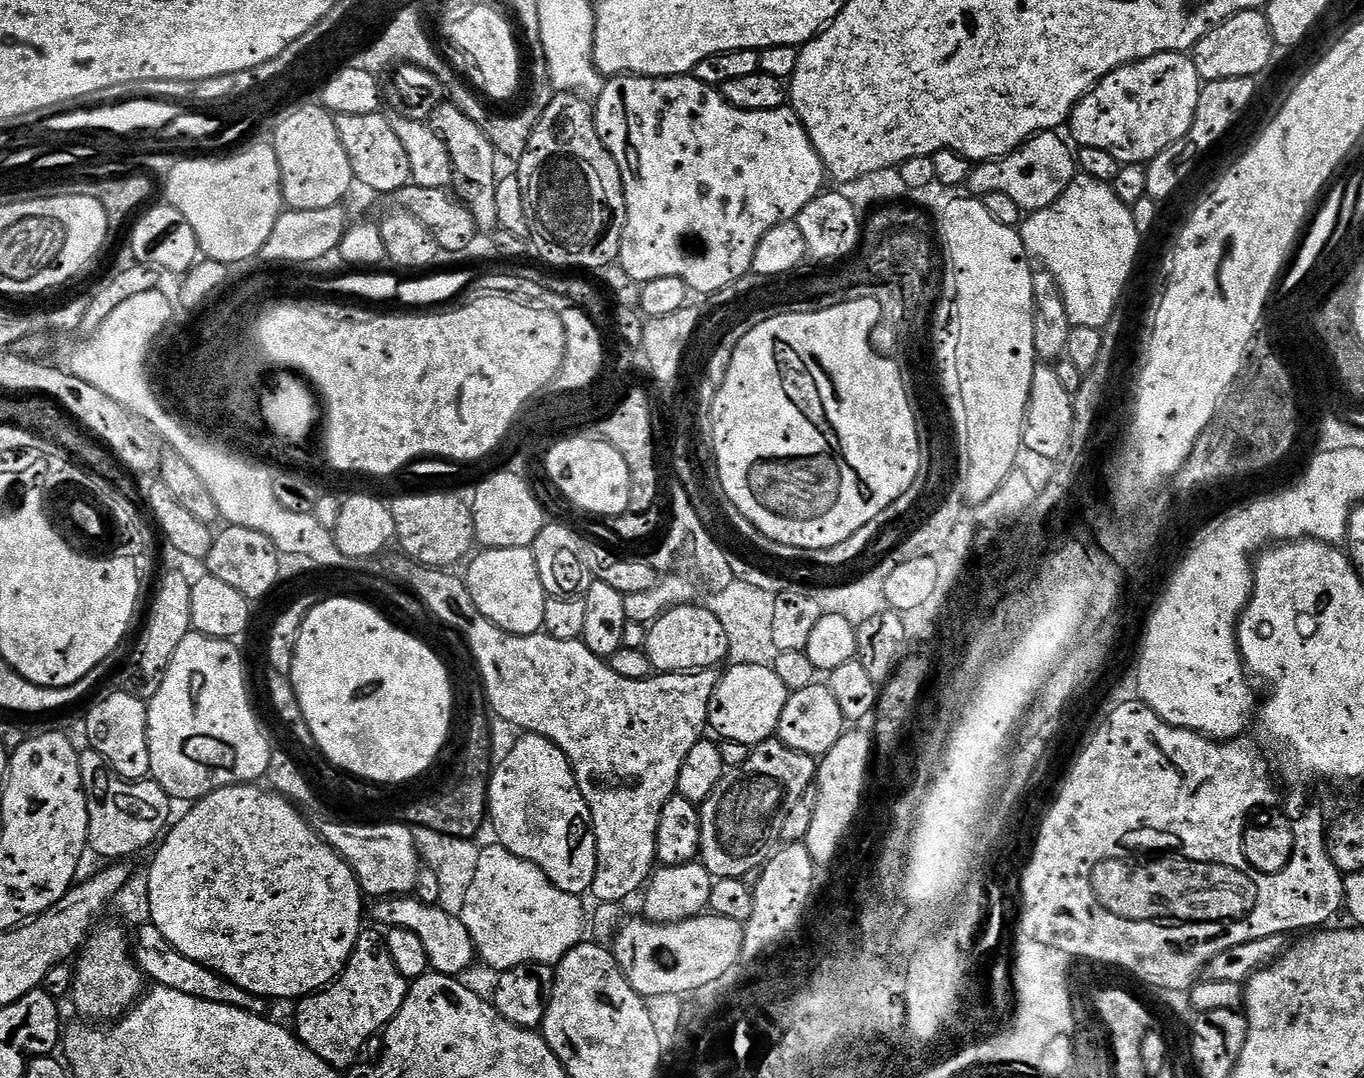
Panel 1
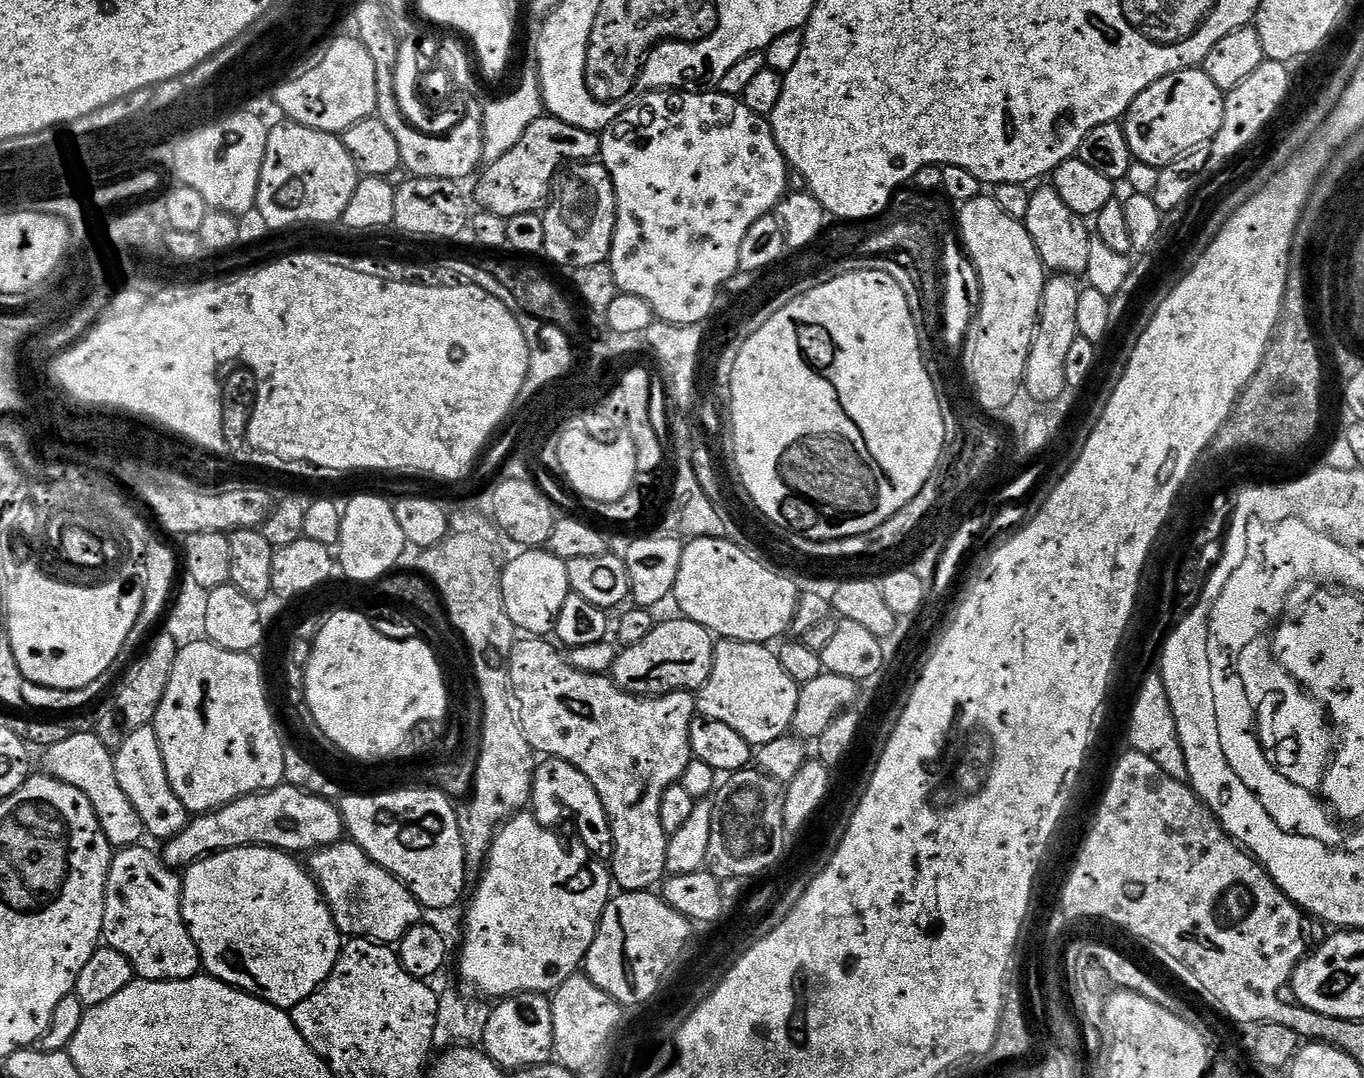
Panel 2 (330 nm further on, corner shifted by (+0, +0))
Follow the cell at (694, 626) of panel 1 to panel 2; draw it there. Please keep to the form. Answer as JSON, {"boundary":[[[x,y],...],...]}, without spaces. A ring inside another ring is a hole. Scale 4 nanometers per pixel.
{"boundary":[[[661,619],[647,638],[617,655],[610,676],[623,692],[634,692],[638,696],[665,696],[668,692],[703,688],[712,673],[712,659],[716,653],[714,637],[698,626],[698,622],[675,619]]]}

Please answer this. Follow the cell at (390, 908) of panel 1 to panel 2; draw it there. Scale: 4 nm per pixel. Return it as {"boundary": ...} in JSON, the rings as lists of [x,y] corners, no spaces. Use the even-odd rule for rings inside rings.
{"boundary":[[[341,842],[329,848],[318,848],[311,853],[310,860],[312,878],[345,937],[396,946],[415,924],[421,923],[422,909],[411,890],[394,874],[378,866],[378,862],[370,859],[358,845]]]}

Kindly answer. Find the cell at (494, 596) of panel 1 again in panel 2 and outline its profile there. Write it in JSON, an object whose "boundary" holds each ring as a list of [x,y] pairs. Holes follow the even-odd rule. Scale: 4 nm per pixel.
{"boundary":[[[520,550],[517,553],[509,564],[507,561],[503,565],[500,574],[506,614],[510,614],[510,622],[514,622],[521,633],[532,638],[547,637],[555,629],[558,614],[572,592],[567,563],[547,550]]]}

